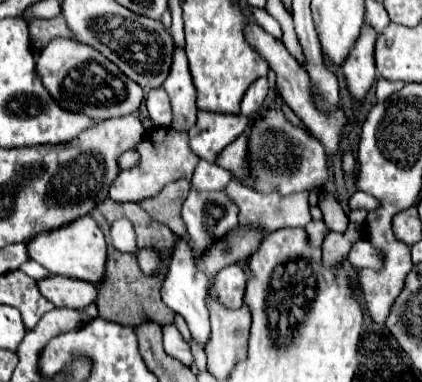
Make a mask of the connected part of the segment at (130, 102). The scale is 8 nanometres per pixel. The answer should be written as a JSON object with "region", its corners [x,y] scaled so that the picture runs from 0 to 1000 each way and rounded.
{"region":[[[166,99],[118,105],[85,157],[85,188],[95,194],[104,230],[147,288],[199,298],[218,314],[256,314],[313,298],[336,267],[336,230],[303,209],[303,199],[289,194],[275,168],[265,168],[213,120],[185,115]]]}

